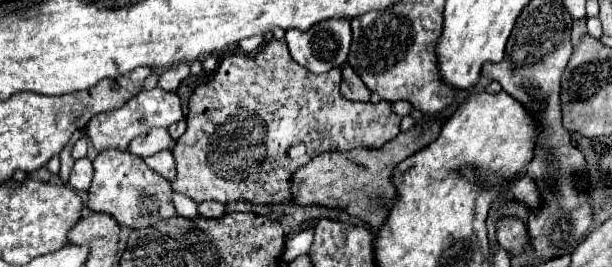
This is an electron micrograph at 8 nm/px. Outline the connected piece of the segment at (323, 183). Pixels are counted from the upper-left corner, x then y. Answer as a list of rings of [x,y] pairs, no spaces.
[[[431,116],[423,124],[415,124],[411,130],[401,132],[397,138],[387,142],[381,148],[353,148],[347,152],[327,152],[315,156],[307,166],[299,168],[291,178],[291,196],[297,206],[325,206],[349,212],[349,216],[365,220],[377,232],[387,220],[389,208],[379,206],[377,198],[389,200],[397,194],[391,184],[395,166],[407,156],[423,150],[433,140],[437,140],[443,128],[443,116]]]

